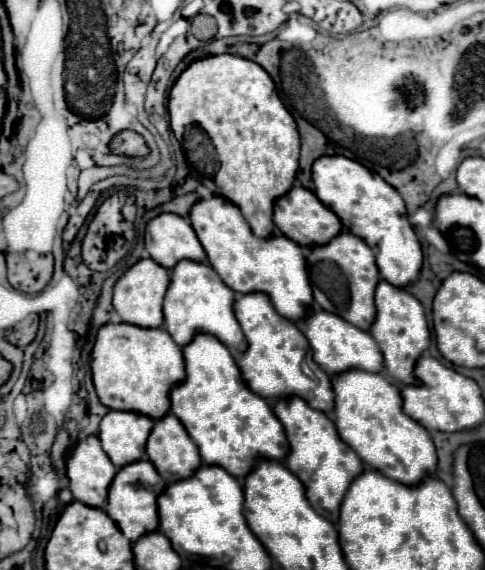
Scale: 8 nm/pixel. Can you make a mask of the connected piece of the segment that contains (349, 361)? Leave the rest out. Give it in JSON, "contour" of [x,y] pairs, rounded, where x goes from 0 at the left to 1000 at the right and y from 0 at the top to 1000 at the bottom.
{"contour":[[[664,540],[639,544],[627,565],[631,565],[627,589],[639,600],[647,635],[680,660],[709,653],[709,649],[722,649],[722,646],[742,646],[755,653],[784,649],[788,621],[779,614],[779,604],[771,600],[771,593],[763,593],[759,582],[738,579],[734,572],[722,572],[722,565],[705,565],[705,558],[697,558],[693,551],[672,551],[672,544],[664,544]]]}

